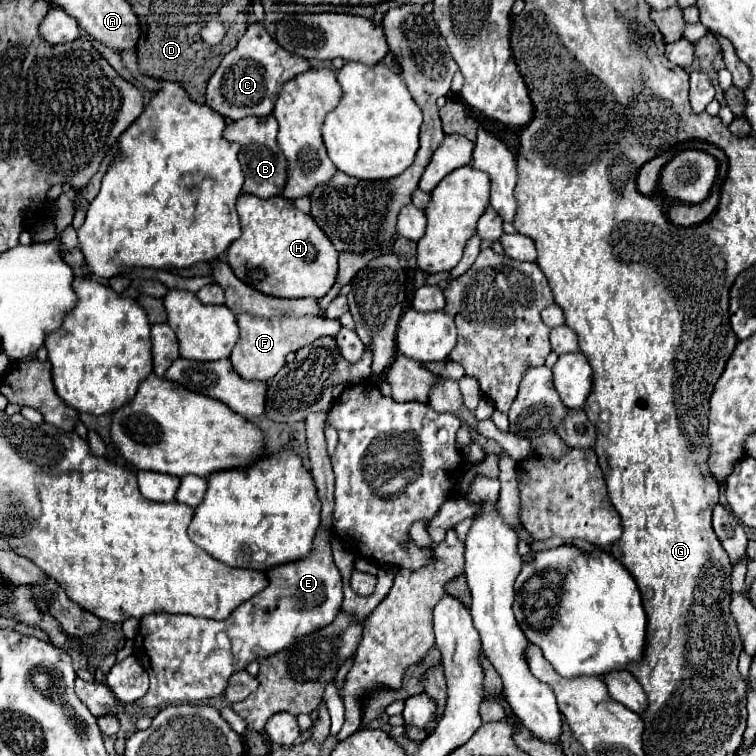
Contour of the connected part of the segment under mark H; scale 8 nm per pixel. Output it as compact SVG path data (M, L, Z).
M240 194L236 210L242 222L242 236L230 244L226 250L226 260L244 284L262 294L278 298L322 298L332 288L338 274L338 252L310 214L298 210L294 202L284 196L264 200L256 198L254 194Z

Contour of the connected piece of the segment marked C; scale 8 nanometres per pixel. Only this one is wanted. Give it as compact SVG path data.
M248 24L246 34L238 40L236 48L232 48L222 58L220 66L208 80L206 104L212 110L220 112L226 120L242 120L246 116L270 116L282 84L310 68L312 64L306 58L300 58L280 48L262 24Z

